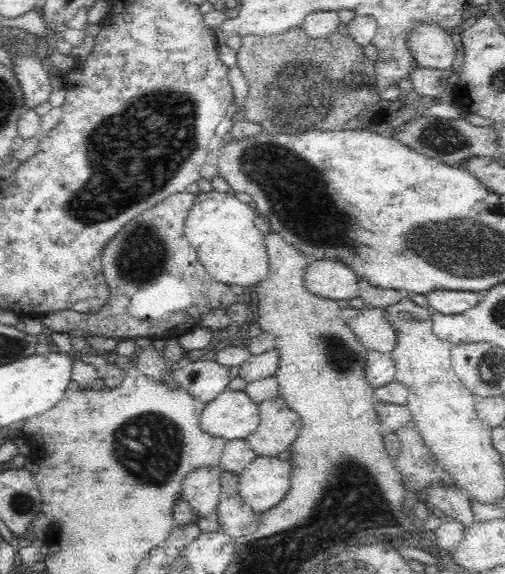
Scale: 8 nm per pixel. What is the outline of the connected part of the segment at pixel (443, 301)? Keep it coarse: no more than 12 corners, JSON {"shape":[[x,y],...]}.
{"shape":[[438,289],[426,298],[432,312],[460,314],[480,293]]}

